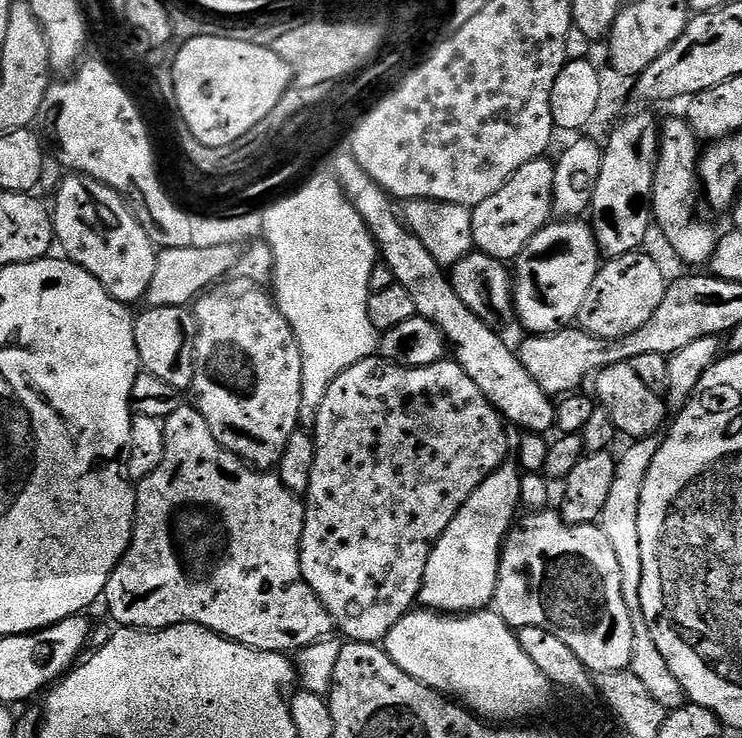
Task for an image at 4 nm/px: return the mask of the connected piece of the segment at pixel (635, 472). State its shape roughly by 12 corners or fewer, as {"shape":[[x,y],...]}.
{"shape":[[661,437],[619,453],[598,527],[634,622],[631,671],[667,710],[686,697],[642,614],[638,506]]}

